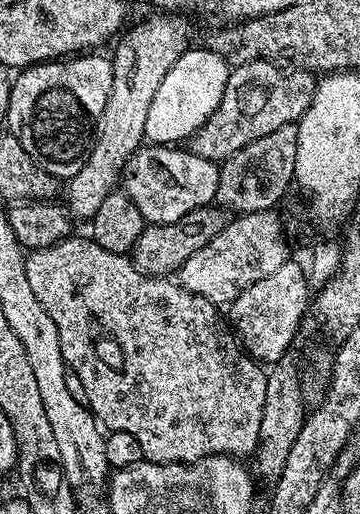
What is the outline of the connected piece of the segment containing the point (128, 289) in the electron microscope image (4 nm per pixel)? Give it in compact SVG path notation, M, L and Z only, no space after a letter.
M69 237L37 251L29 250L24 264L26 277L30 280L30 289L34 289L34 297L42 301L42 309L46 309L46 313L54 317L54 325L58 325L58 341L62 345L64 364L76 374L78 381L82 381L82 389L86 389L83 402L88 410L108 431L121 431L133 435L138 445L142 445L142 453L149 463L197 463L207 455L251 456L255 452L256 444L260 442L262 409L266 405L268 375L265 368L244 350L239 338L222 315L220 320L220 315L216 312L219 311L217 304L206 301L206 297L198 297L190 293L171 278L148 275L140 271L128 255L110 253L102 249L102 245L95 243L91 237L76 238Z

